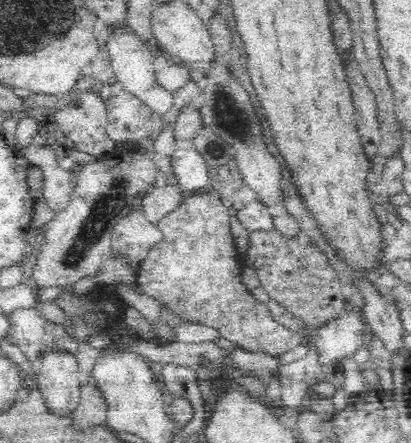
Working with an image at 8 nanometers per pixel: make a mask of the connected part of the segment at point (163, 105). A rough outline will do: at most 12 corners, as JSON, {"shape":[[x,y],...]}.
{"shape":[[128,25],[112,28],[109,60],[125,90],[161,117],[173,94]]}

